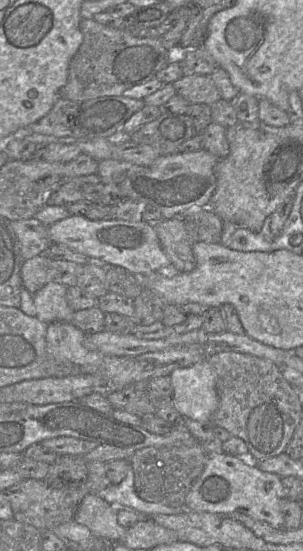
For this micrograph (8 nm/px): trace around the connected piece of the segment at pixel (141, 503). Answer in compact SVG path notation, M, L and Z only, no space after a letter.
M132 467L122 482L110 484L97 495L115 507L132 509L143 518L152 518L157 514L178 514L187 510L186 507L172 507L140 498L135 491Z

